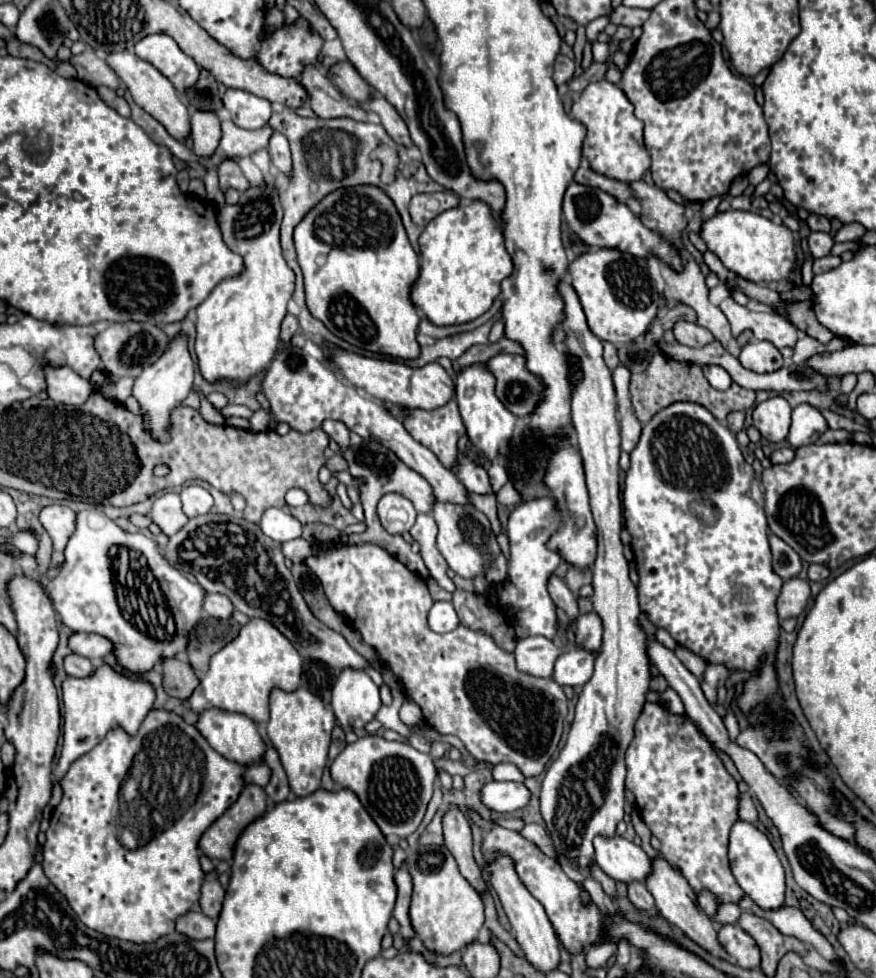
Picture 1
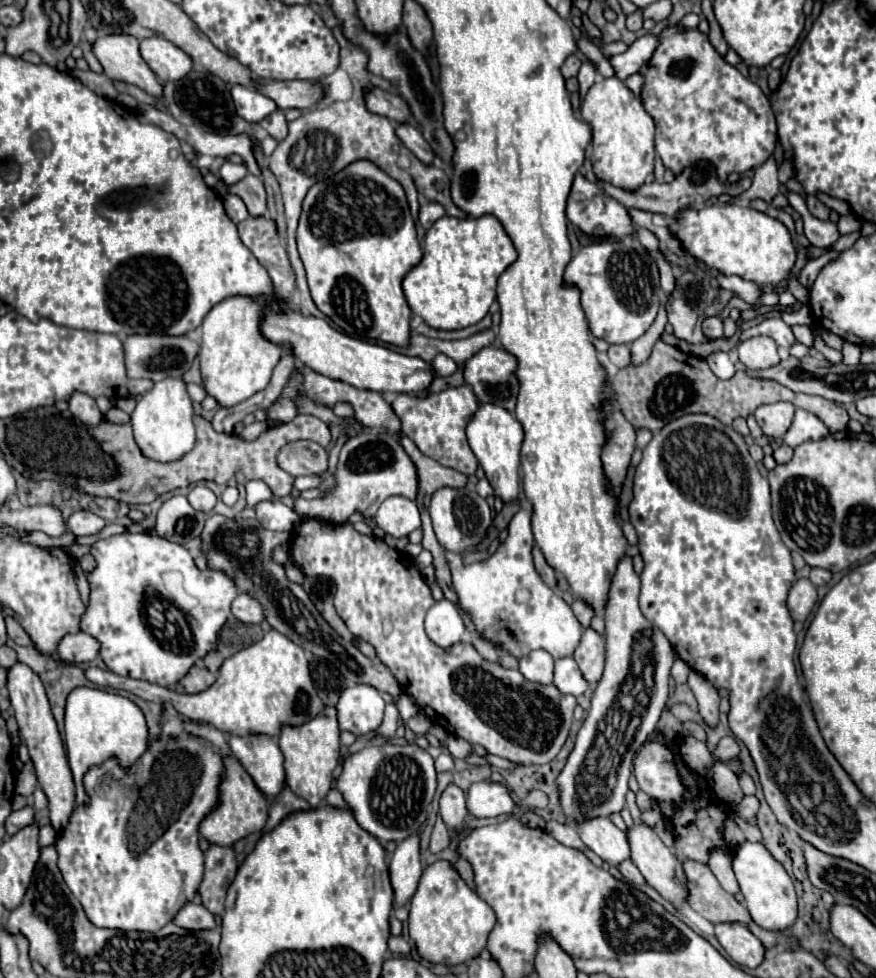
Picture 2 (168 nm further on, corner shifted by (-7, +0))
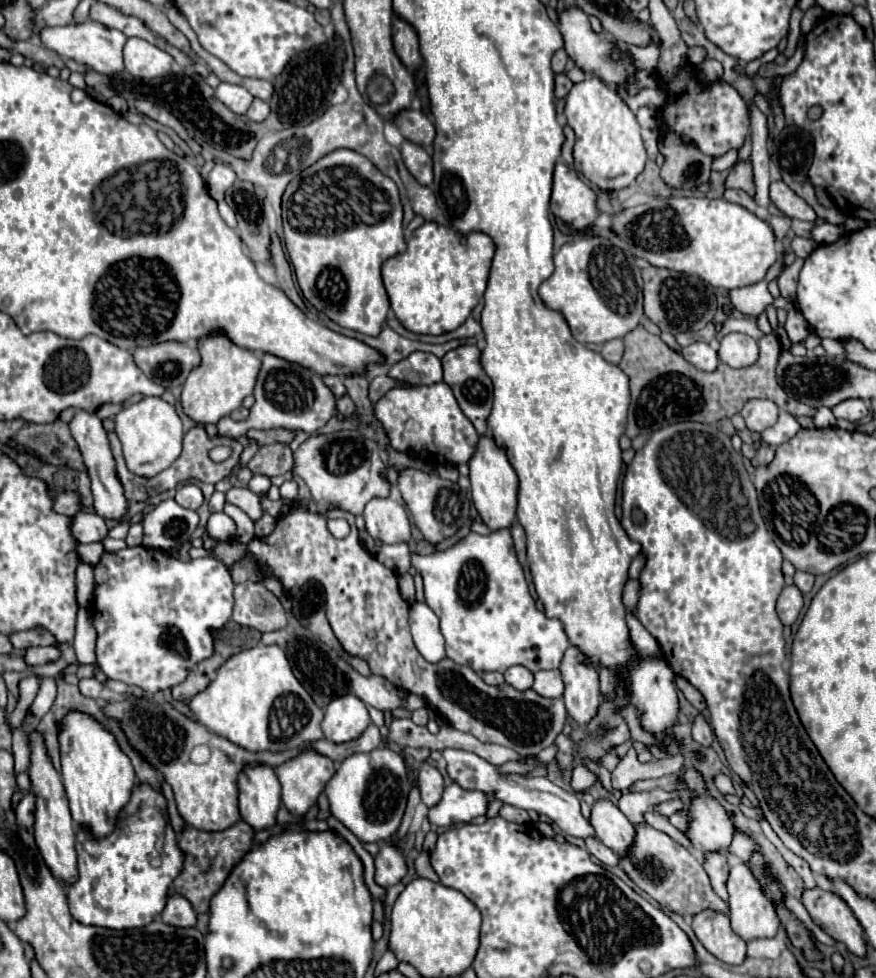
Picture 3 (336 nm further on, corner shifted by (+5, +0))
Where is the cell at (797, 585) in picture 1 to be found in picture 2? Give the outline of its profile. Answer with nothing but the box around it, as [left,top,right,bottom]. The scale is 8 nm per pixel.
[788,579,816,621]

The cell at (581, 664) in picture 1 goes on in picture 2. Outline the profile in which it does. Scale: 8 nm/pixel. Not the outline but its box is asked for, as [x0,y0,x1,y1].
[554,657,588,697]

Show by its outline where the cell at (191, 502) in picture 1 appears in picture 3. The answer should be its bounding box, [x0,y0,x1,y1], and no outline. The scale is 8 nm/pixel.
[176,483,204,509]

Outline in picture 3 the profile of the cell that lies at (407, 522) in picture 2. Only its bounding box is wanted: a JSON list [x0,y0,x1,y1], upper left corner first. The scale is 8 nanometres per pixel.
[364,497,410,543]

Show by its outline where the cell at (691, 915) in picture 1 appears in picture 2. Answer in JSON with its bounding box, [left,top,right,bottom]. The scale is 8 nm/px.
[628,823,688,903]

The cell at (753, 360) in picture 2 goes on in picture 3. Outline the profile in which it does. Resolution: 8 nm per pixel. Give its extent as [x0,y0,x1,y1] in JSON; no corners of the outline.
[718,333,758,369]

